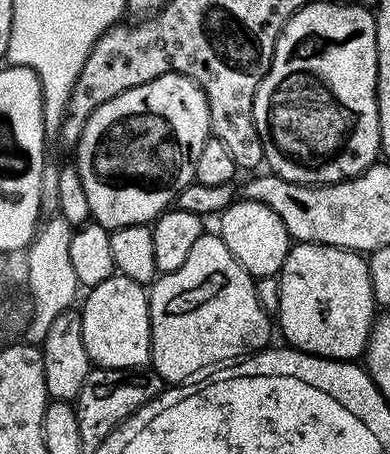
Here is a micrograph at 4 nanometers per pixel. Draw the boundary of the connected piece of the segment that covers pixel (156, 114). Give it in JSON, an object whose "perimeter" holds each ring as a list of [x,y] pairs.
{"perimeter":[[[163,74],[138,88],[130,88],[126,92],[114,96],[114,100],[106,100],[106,104],[98,107],[86,120],[80,141],[74,147],[74,153],[76,153],[74,165],[82,180],[82,188],[86,191],[86,201],[90,203],[91,221],[104,226],[109,232],[120,230],[123,226],[155,222],[165,210],[169,209],[179,199],[185,188],[193,185],[196,177],[196,161],[202,152],[202,148],[208,143],[211,124],[208,101],[202,92],[202,88],[194,80],[187,78],[185,74]]]}

